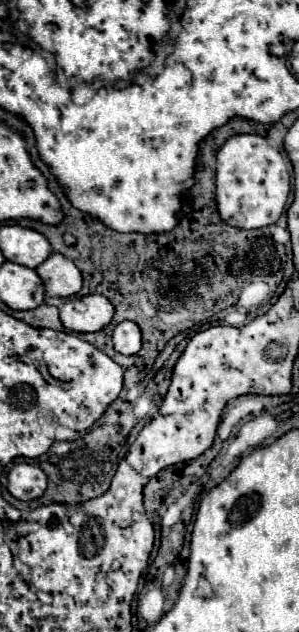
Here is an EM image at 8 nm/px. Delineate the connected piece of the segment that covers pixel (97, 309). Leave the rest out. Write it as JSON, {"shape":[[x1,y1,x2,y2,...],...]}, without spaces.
{"shape":[[93,293,67,299,59,315,65,329,75,333,89,333,105,329,115,315,115,307,111,305,111,301,107,301,107,297]]}

